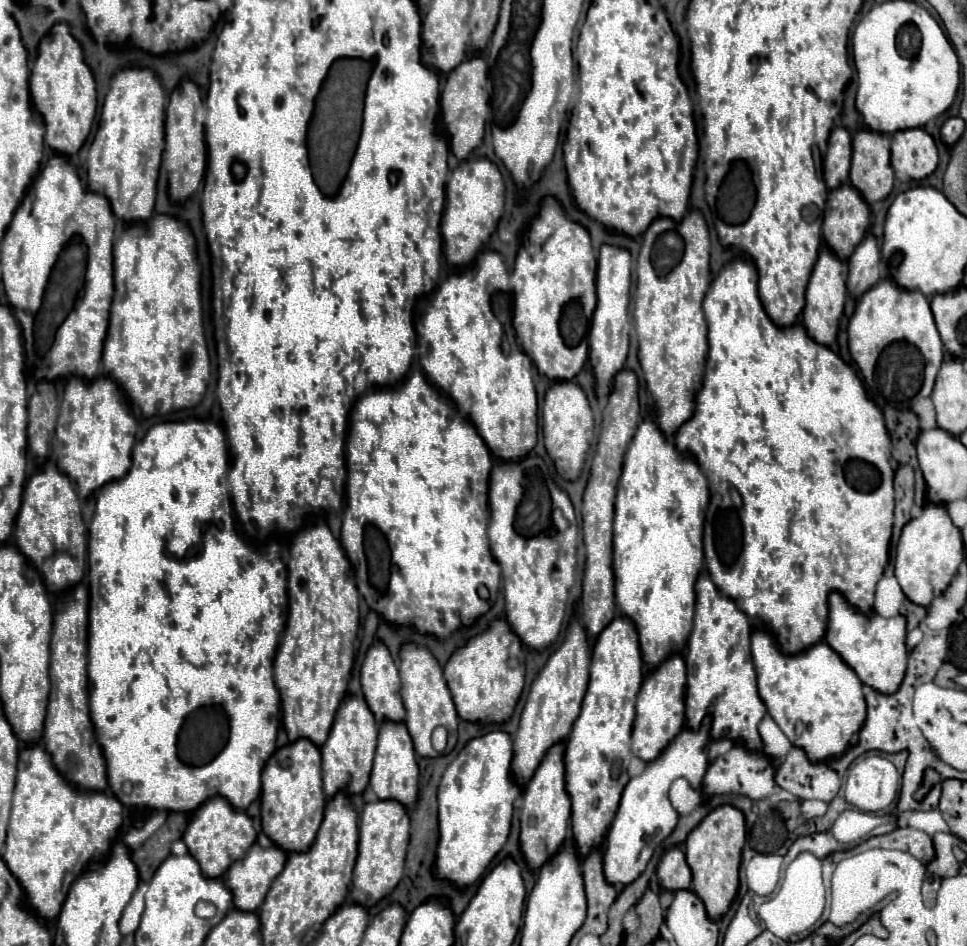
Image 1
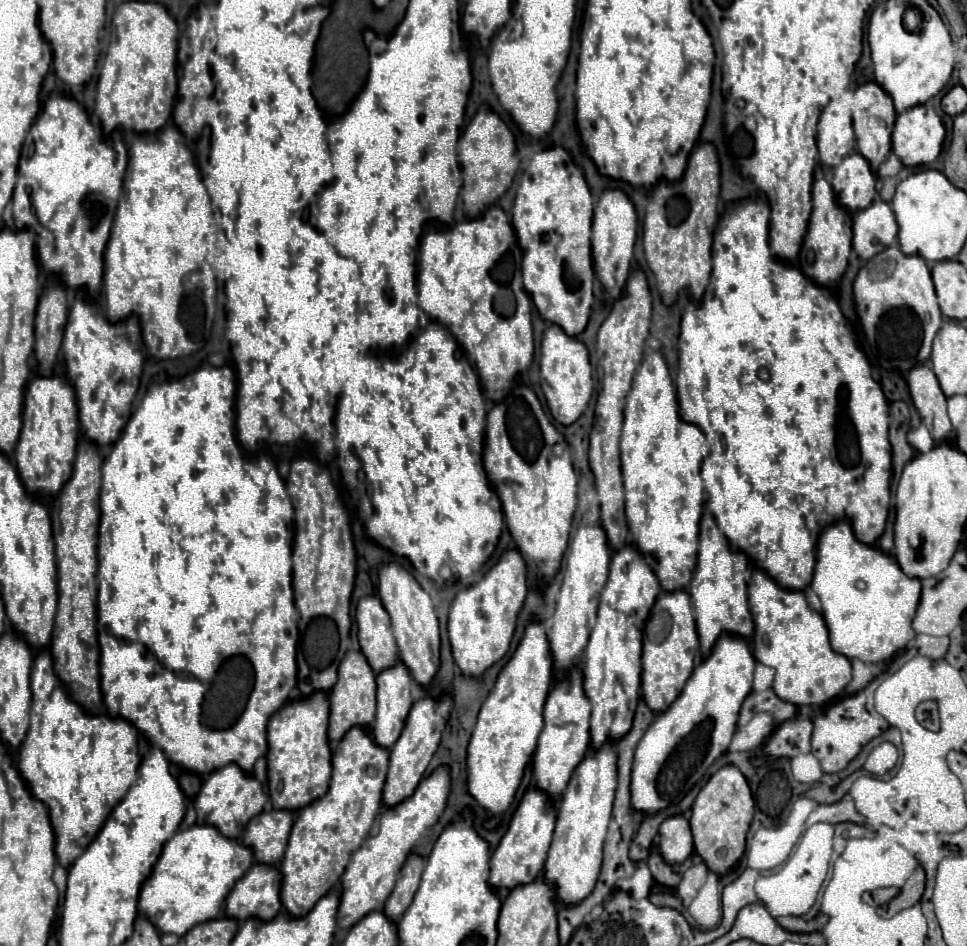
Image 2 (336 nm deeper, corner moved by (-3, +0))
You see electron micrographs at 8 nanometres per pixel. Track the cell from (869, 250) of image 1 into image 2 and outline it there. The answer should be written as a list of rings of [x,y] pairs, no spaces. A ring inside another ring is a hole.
[[[874,202],[866,210],[856,212],[852,230],[852,248],[860,256],[860,260],[870,260],[872,256],[876,256],[876,252],[880,252],[880,248],[896,244],[898,226],[886,202]]]

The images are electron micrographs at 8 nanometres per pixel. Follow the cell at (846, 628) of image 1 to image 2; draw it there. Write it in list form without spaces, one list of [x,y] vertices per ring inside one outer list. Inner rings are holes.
[[[846,520],[822,530],[810,588],[822,600],[822,616],[830,632],[832,650],[846,658],[880,664],[906,648],[916,636],[912,618],[920,602],[920,580],[908,578],[896,558],[884,554],[878,546],[858,542]]]

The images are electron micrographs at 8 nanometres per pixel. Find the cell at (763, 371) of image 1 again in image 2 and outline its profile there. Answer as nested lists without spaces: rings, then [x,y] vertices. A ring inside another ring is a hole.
[[[744,200],[730,208],[720,220],[713,236],[712,278],[702,296],[700,306],[688,302],[682,316],[680,332],[680,362],[676,376],[680,418],[684,422],[696,424],[710,446],[710,452],[702,464],[702,478],[706,490],[706,504],[714,512],[714,520],[724,532],[732,552],[744,552],[754,566],[764,570],[786,590],[806,590],[814,574],[814,546],[818,542],[820,530],[838,522],[848,520],[854,536],[868,546],[874,546],[878,536],[884,532],[888,520],[888,502],[890,502],[890,479],[893,471],[892,450],[888,442],[888,400],[882,388],[870,376],[870,364],[866,356],[856,348],[848,330],[846,318],[842,316],[838,302],[832,290],[816,286],[810,282],[798,268],[786,264],[770,254],[768,248],[768,202]]]

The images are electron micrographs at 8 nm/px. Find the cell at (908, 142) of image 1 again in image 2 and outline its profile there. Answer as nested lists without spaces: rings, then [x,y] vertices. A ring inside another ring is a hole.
[[[930,104],[898,114],[892,132],[892,150],[904,166],[932,164],[942,152],[944,124]]]

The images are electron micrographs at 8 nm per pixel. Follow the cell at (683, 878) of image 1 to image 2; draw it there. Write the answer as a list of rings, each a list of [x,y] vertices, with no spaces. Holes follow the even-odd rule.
[[[672,816],[662,822],[658,850],[666,864],[682,864],[694,852],[690,826],[684,816]]]

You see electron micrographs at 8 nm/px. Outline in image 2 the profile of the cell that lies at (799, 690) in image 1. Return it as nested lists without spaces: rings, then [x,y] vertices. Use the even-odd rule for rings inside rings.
[[[754,570],[747,594],[754,616],[754,632],[746,642],[750,644],[756,664],[774,668],[774,694],[794,706],[814,708],[822,708],[832,698],[842,696],[852,680],[852,664],[846,656],[830,648],[824,618],[808,608],[804,592],[788,592],[762,570]]]

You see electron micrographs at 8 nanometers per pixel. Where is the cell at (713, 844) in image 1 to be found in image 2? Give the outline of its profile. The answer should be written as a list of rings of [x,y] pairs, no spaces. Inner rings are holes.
[[[736,766],[720,768],[700,790],[696,802],[692,804],[692,814],[690,814],[694,848],[696,854],[708,866],[708,870],[718,872],[718,876],[722,876],[738,862],[738,858],[742,858],[746,846],[746,832],[750,828],[752,816],[754,816],[754,800],[746,778]]]

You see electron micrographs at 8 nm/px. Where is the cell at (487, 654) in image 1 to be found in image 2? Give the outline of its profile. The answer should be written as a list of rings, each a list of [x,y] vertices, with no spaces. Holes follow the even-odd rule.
[[[510,550],[486,574],[486,578],[454,598],[448,614],[448,636],[454,662],[464,676],[478,678],[508,654],[516,630],[516,618],[524,606],[526,594],[526,562],[518,550]]]

